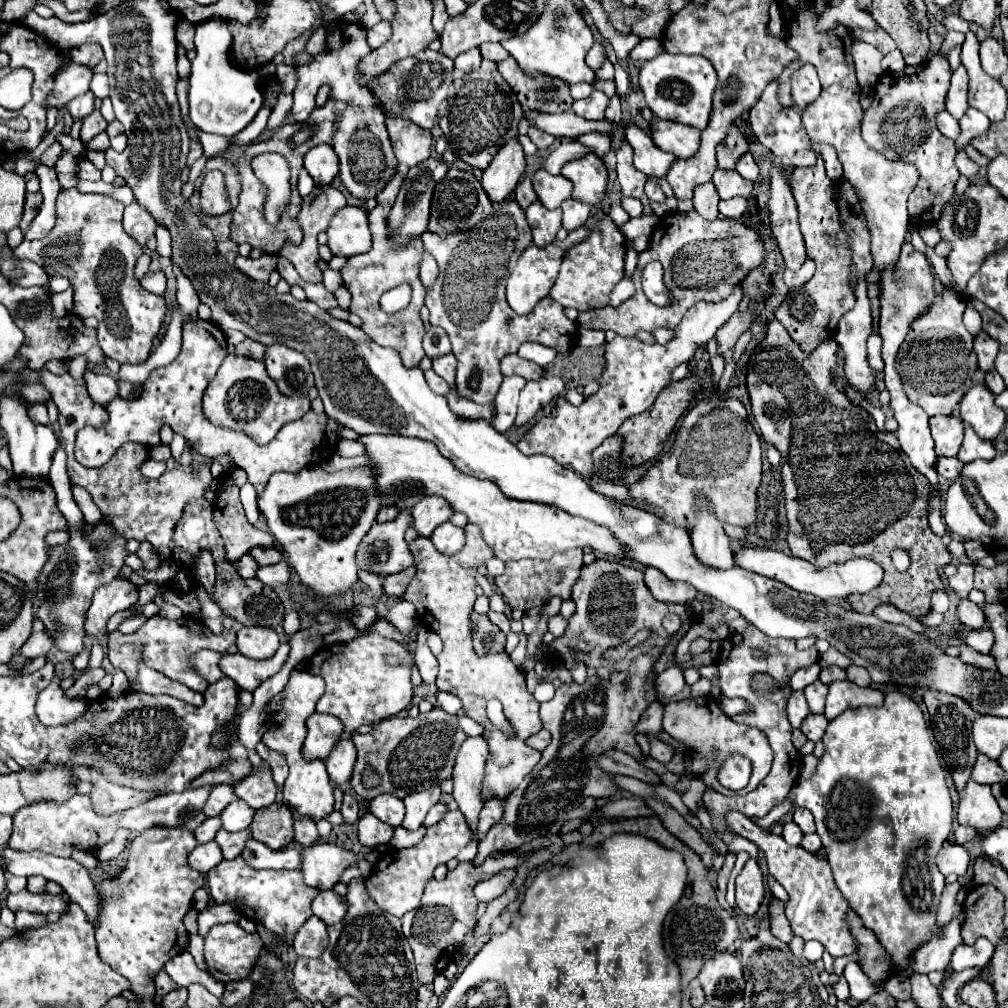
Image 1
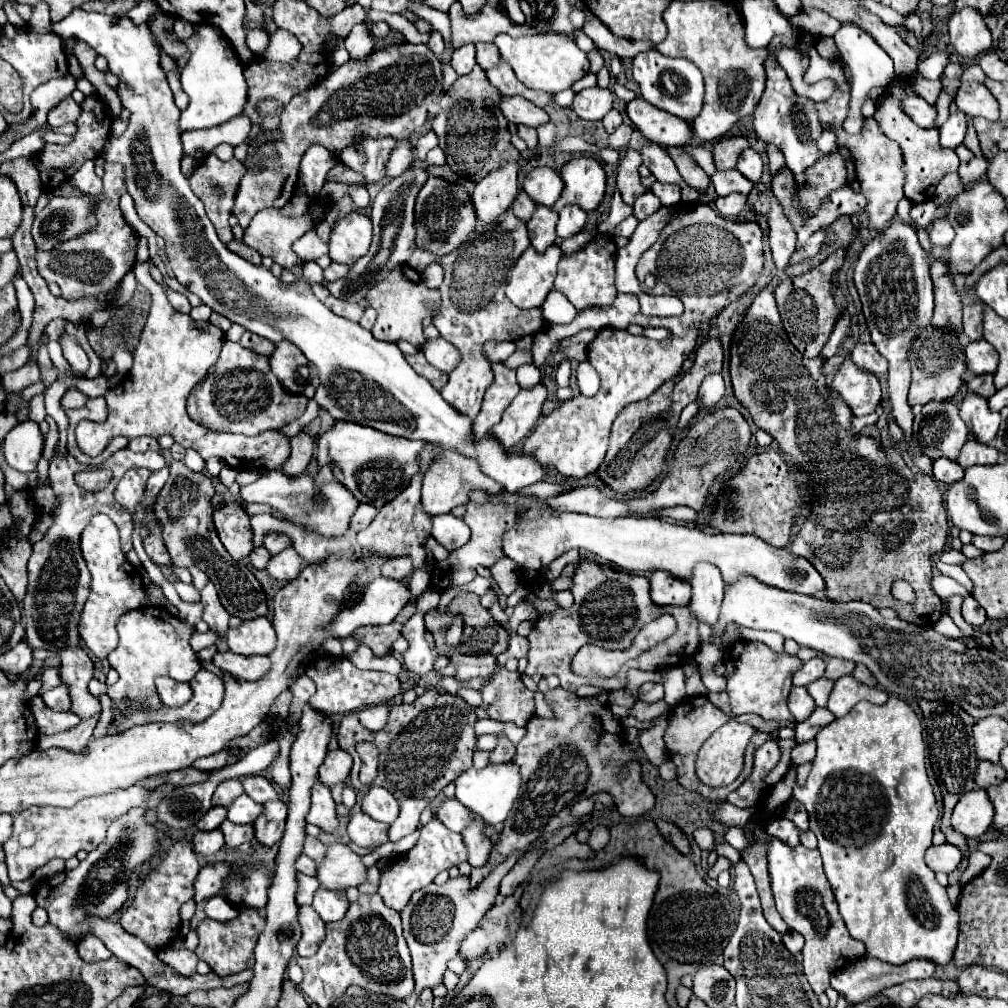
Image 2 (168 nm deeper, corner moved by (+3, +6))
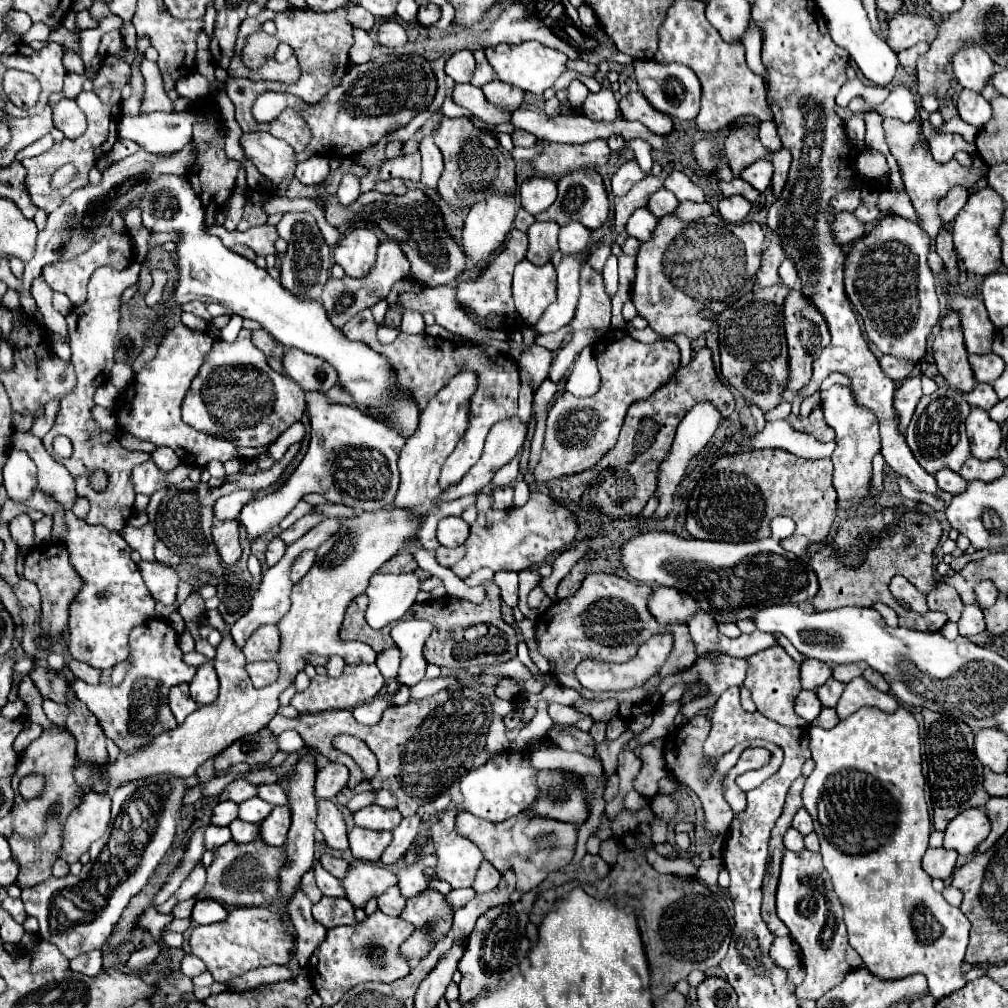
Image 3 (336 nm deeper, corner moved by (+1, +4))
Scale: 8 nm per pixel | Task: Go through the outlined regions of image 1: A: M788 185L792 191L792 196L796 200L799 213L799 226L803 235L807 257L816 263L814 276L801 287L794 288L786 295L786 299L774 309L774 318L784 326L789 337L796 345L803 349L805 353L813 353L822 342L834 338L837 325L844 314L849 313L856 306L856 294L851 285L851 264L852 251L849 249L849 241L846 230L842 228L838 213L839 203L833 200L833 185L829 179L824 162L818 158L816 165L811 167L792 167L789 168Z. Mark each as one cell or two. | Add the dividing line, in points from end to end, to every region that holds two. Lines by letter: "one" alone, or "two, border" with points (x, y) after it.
A: one

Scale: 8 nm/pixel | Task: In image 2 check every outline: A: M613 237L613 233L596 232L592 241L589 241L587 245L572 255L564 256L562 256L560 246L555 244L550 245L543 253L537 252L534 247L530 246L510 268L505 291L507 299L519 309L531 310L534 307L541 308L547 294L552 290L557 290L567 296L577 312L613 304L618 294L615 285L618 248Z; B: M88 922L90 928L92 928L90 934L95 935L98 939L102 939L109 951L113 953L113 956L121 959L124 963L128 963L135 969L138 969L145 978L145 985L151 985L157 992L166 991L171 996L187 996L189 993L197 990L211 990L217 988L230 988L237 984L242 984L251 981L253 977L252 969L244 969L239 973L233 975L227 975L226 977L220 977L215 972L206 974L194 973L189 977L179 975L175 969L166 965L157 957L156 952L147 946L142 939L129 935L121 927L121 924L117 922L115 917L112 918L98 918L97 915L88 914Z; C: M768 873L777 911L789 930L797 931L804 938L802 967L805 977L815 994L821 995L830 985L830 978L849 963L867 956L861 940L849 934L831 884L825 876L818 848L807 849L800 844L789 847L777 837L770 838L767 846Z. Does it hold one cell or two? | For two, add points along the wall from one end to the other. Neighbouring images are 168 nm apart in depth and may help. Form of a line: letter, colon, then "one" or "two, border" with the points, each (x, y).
A: two, border (562, 256), (557, 263), (557, 272), (552, 283), (554, 289)
B: one
C: one

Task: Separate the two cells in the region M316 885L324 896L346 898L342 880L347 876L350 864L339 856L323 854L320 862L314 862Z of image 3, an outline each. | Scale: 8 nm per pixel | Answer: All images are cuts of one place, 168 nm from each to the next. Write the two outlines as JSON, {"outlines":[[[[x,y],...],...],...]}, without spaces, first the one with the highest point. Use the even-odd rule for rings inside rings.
{"outlines":[[[[323,854],[320,857],[320,865],[326,869],[332,876],[343,880],[347,876],[350,864],[345,859],[339,856],[331,856],[330,854]]],[[[314,862],[312,869],[314,869],[316,885],[318,885],[319,890],[323,892],[324,896],[346,898],[342,880],[328,873],[326,869],[320,865],[320,862]]]]}

